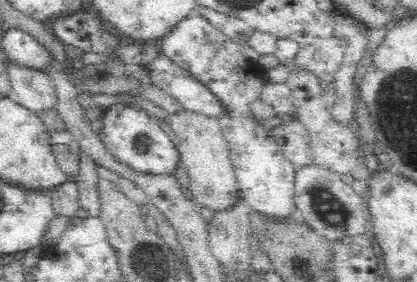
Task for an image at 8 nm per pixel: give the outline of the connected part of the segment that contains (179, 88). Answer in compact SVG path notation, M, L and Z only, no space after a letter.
M159 55L144 68L150 82L174 97L190 112L218 121L230 116L230 107L224 101L165 56Z

